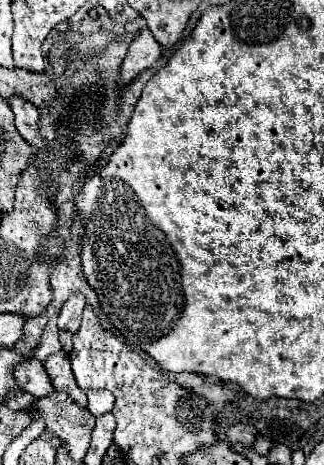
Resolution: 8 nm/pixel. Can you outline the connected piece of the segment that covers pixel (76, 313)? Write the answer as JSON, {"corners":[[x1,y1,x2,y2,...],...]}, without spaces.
{"corners":[[75,295,75,297,67,299,67,301,63,303,61,313,59,313,59,319,57,319,59,331,77,333,79,327,81,327,83,309,85,309,85,297,83,297,83,295]]}

